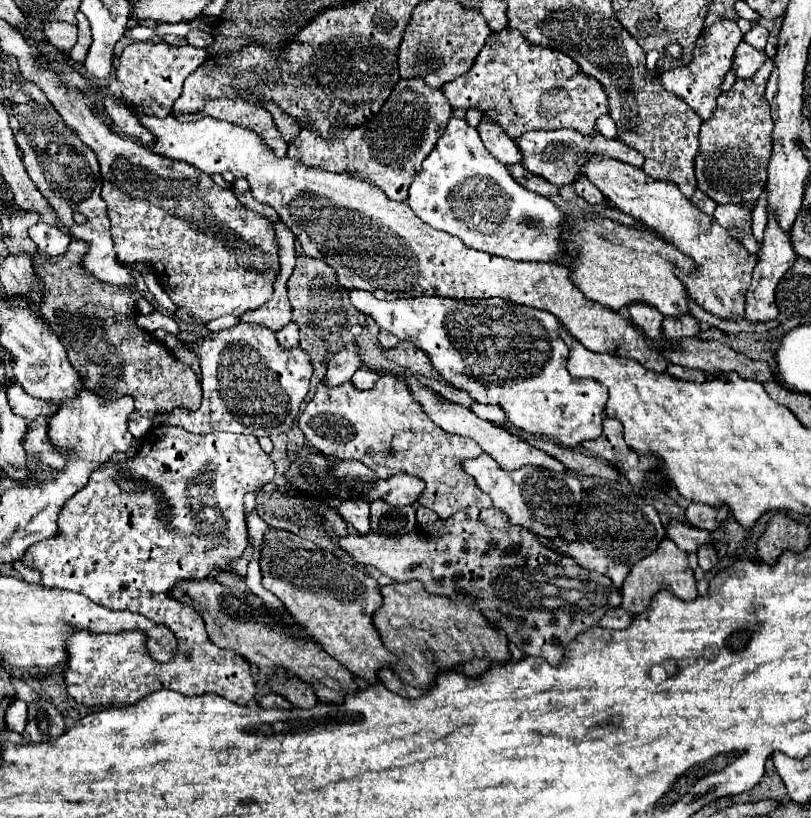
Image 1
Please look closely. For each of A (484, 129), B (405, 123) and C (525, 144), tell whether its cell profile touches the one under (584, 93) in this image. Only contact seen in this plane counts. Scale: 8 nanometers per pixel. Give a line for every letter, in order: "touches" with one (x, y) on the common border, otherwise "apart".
A: touches (500, 126)
B: touches (446, 98)
C: touches (556, 129)

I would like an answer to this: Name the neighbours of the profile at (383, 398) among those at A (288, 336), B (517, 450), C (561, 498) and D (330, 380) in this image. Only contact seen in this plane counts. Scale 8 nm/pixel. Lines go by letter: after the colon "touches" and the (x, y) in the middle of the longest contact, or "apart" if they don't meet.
A: apart
B: touches (431, 418)
C: touches (474, 479)
D: touches (335, 386)

